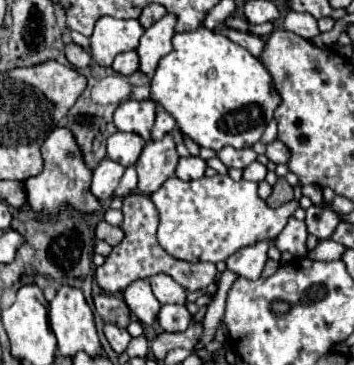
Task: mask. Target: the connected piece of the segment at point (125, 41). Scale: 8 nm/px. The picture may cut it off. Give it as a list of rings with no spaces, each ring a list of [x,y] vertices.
[[[114,17],[98,19],[94,33],[90,37],[92,59],[102,67],[110,67],[118,53],[132,51],[138,47],[142,33],[144,27],[140,25],[138,19],[126,19],[126,21]]]

